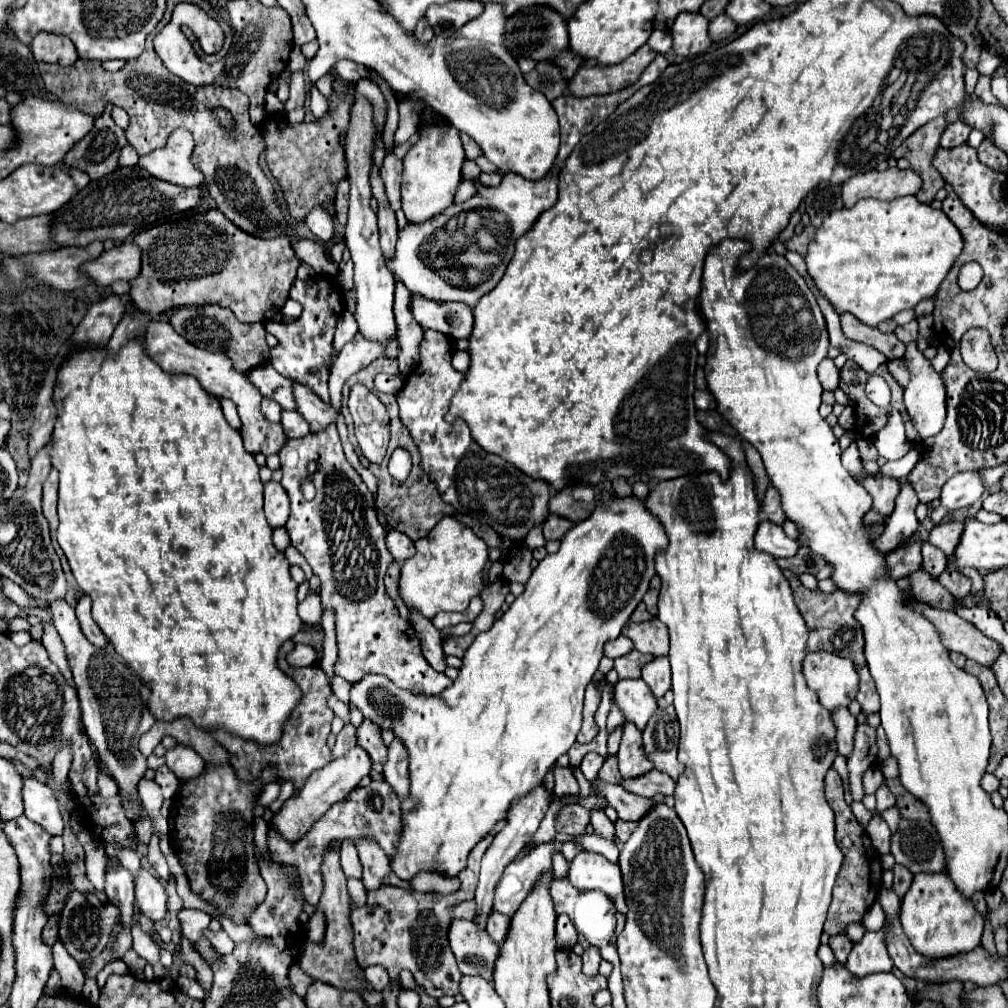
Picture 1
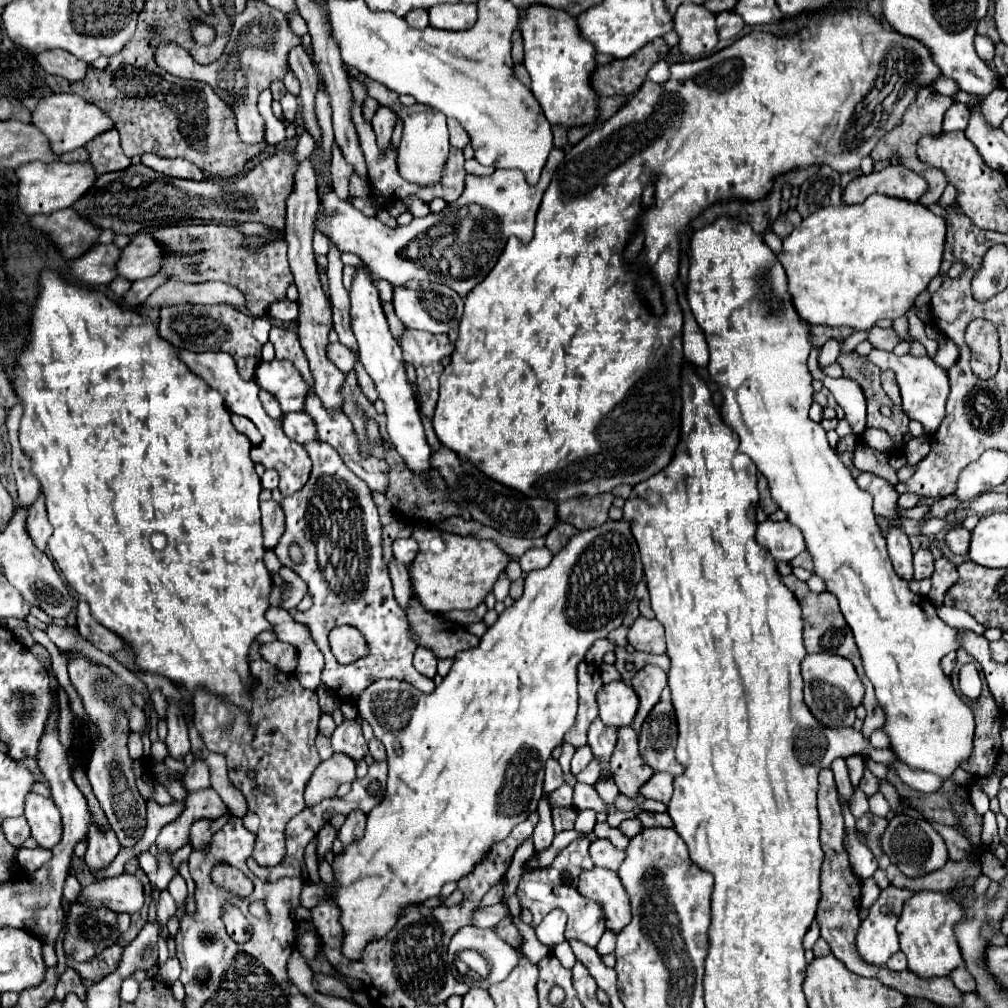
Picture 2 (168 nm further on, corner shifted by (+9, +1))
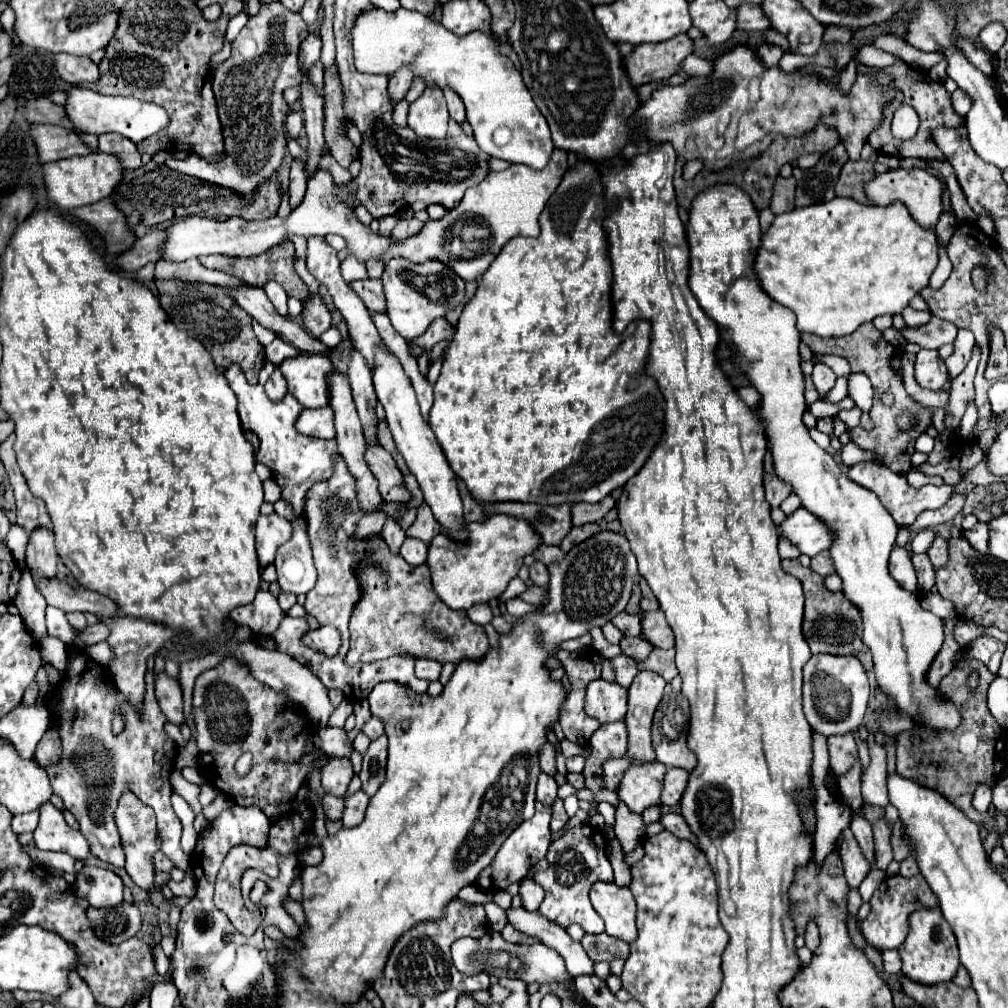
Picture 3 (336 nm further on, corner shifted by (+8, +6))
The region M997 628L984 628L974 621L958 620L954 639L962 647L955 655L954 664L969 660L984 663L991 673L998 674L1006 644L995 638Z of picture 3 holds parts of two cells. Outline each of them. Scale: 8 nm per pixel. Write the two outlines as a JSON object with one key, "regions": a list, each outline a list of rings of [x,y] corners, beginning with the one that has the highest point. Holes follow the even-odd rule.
{"regions":[[[[959,619],[954,630],[954,639],[963,648],[983,635],[995,637],[995,633],[997,633],[997,628],[984,628],[976,625],[974,621]]],[[[983,635],[969,645],[964,646],[955,655],[954,664],[962,664],[969,660],[984,663],[991,673],[998,674],[1006,644],[992,636]]]]}

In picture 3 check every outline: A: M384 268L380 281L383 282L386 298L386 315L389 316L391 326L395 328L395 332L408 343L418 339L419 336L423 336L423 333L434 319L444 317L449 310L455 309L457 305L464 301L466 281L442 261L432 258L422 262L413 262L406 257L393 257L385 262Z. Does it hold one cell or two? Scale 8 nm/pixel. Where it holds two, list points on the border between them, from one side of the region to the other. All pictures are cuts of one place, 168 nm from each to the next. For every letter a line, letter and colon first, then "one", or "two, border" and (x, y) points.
A: one

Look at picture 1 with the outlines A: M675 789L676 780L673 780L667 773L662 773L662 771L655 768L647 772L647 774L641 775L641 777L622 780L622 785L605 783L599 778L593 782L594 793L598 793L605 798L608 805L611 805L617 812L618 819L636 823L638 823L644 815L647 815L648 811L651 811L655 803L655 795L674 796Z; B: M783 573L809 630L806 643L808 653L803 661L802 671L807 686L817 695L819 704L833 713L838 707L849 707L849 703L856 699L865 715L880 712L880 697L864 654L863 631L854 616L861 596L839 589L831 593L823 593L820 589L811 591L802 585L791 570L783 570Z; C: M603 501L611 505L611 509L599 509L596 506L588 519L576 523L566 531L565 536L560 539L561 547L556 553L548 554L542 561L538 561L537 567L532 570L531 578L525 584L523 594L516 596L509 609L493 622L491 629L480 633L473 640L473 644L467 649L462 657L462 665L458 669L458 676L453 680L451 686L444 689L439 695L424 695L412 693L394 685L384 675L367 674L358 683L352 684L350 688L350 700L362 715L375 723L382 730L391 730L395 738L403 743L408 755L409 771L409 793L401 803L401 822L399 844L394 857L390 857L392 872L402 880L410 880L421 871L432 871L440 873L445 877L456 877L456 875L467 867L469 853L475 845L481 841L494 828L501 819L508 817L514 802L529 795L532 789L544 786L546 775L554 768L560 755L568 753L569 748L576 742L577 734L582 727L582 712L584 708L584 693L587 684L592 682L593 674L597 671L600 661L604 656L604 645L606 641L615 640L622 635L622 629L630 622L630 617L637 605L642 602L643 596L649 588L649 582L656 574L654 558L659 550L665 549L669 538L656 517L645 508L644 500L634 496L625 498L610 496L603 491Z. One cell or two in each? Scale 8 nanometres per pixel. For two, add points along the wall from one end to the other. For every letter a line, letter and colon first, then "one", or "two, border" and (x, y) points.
A: two, border (621, 786), (634, 794), (653, 799)
B: two, border (808, 652), (827, 650), (848, 658), (854, 664), (859, 677), (856, 698)
C: one

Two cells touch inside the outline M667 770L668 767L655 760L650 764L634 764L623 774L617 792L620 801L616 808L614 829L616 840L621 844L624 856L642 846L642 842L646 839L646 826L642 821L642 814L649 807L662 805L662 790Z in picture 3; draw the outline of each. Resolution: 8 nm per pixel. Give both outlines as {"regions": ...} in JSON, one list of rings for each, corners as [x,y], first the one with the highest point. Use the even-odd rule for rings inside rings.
{"regions":[[[[657,762],[634,764],[623,774],[618,799],[631,813],[642,816],[649,807],[662,805],[662,790],[668,767]]],[[[619,801],[616,808],[616,822],[614,825],[616,840],[621,844],[624,856],[635,851],[642,846],[646,839],[646,826],[642,821],[642,816],[631,813],[628,807]]]]}

